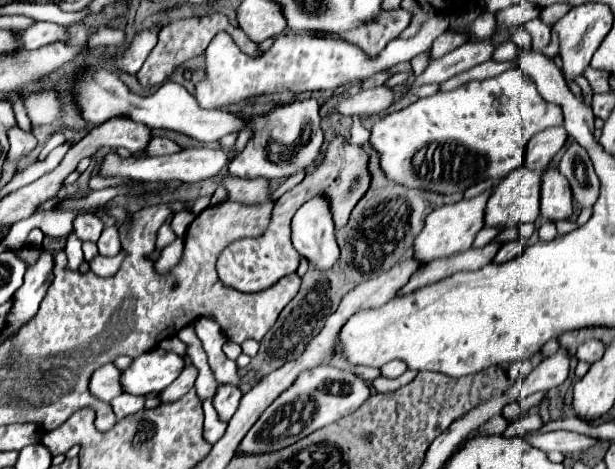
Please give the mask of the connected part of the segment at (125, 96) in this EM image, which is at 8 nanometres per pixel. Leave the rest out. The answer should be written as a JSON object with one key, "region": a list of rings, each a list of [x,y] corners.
{"region":[[[85,65],[75,71],[75,79],[71,81],[69,93],[75,99],[77,109],[81,111],[81,117],[91,125],[101,125],[103,121],[109,121],[109,117],[127,117],[135,123],[143,123],[149,129],[171,129],[183,135],[189,135],[197,141],[217,141],[223,135],[231,131],[241,131],[241,127],[249,125],[247,121],[237,119],[235,115],[223,111],[223,109],[203,109],[197,105],[195,97],[179,83],[165,81],[153,95],[141,97],[135,93],[129,93],[125,83],[113,75],[111,71],[97,67],[97,65]]]}

